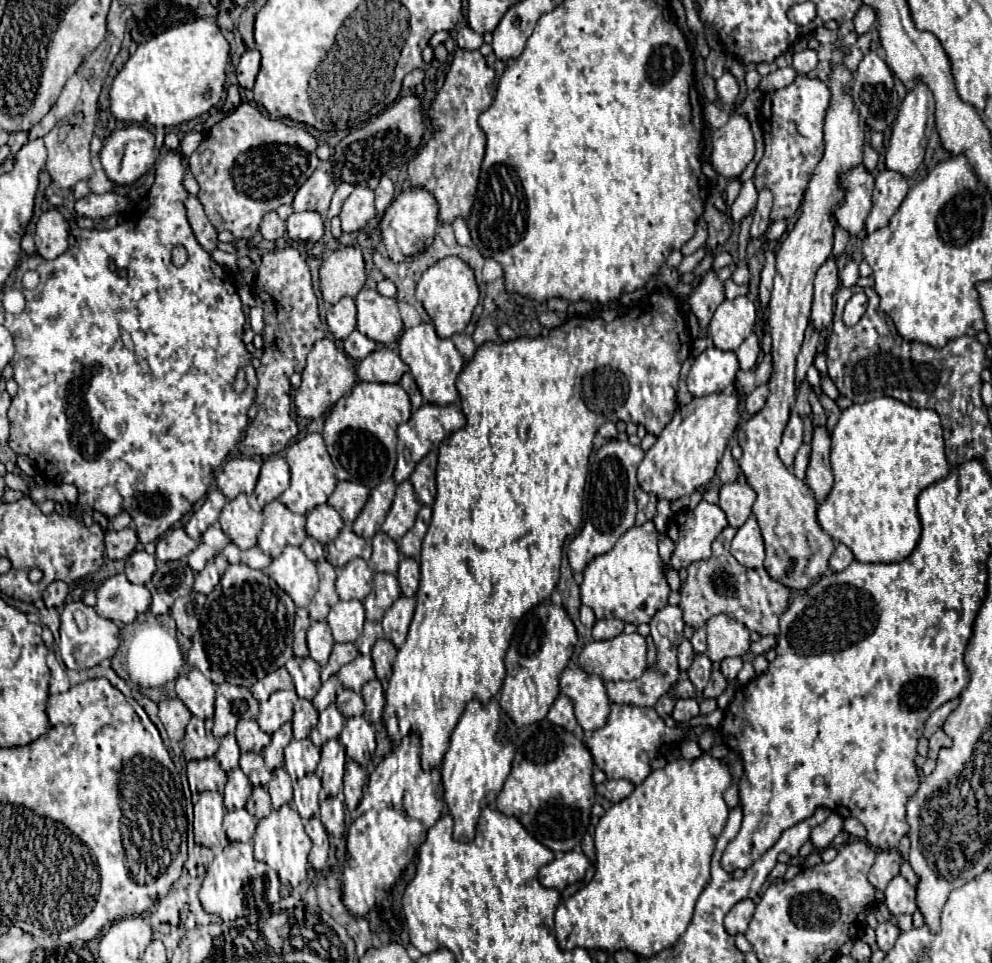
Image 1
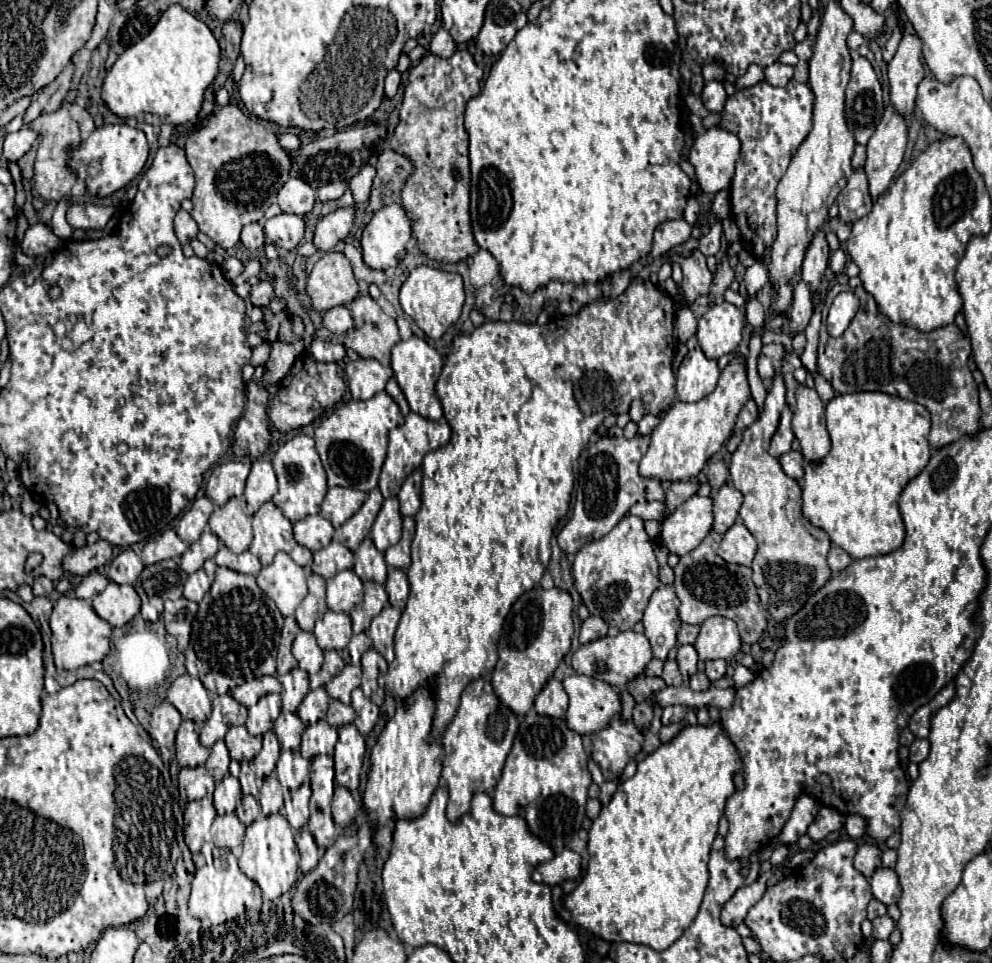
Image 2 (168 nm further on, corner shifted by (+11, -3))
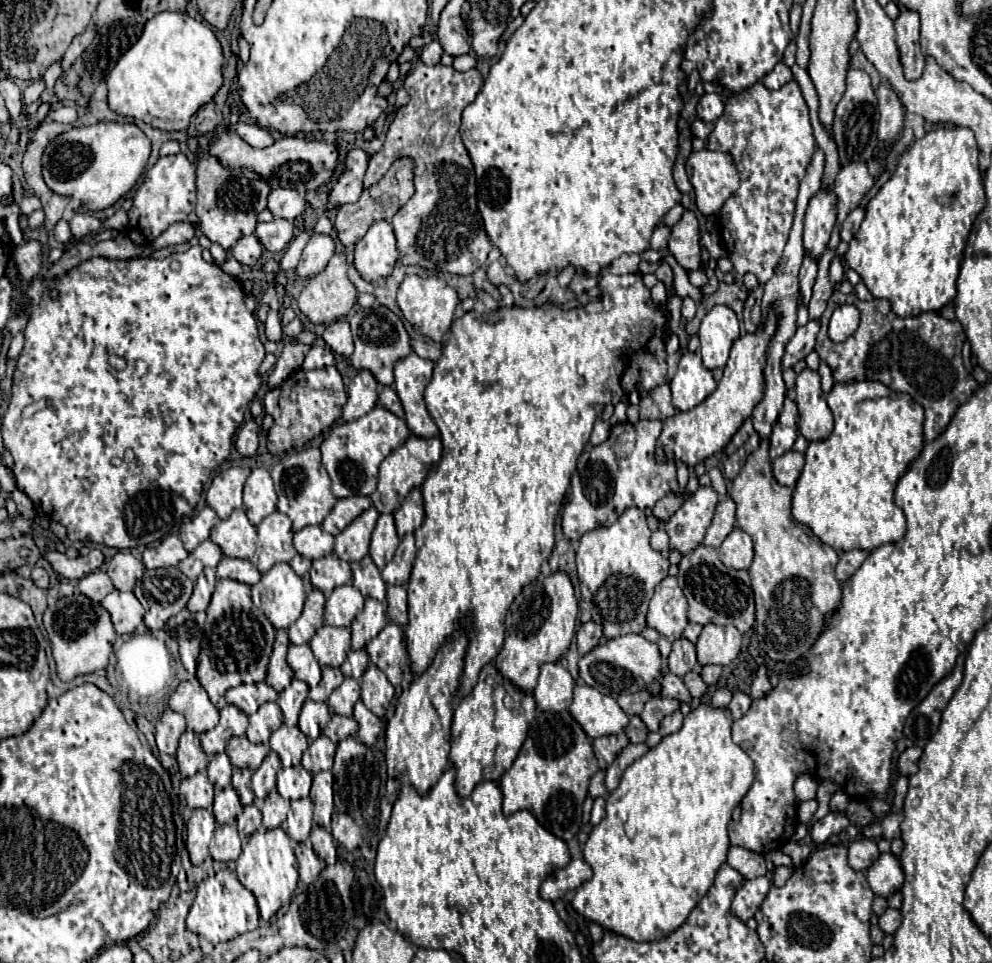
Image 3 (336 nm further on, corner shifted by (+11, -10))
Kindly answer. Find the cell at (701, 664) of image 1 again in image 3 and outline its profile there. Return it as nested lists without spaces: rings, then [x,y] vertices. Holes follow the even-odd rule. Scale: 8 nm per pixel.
[[[680,637],[672,643],[672,653],[668,657],[668,667],[674,675],[684,677],[696,665],[696,647],[688,639]]]

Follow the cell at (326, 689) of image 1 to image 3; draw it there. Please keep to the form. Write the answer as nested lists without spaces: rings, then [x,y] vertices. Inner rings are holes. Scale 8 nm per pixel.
[[[308,699],[300,711],[300,731],[304,731],[304,735],[308,735],[308,739],[316,739],[322,729],[328,725],[330,721],[330,707],[326,703],[316,703],[312,699]]]

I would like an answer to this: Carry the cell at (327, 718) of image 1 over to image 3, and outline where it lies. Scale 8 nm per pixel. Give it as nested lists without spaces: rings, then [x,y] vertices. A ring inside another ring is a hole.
[[[320,735],[318,739],[310,741],[310,747],[302,756],[301,765],[312,773],[330,771],[333,767],[334,749],[336,745],[326,735]]]

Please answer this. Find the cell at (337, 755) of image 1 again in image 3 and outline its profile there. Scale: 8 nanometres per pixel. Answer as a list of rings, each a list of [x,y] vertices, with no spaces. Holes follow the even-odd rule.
[[[320,771],[314,775],[309,797],[314,803],[314,823],[320,827],[330,827],[330,817],[334,811],[334,777],[330,771]]]

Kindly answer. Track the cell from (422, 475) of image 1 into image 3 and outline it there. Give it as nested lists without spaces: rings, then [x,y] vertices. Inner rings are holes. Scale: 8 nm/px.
[[[412,489],[406,497],[404,505],[394,513],[398,535],[404,537],[406,533],[414,533],[424,521],[424,501],[420,489]]]

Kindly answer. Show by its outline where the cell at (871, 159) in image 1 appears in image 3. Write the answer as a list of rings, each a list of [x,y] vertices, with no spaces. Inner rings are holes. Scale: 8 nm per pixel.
[[[854,209],[854,211],[846,217],[846,221],[842,223],[842,229],[840,229],[842,241],[848,243],[848,241],[854,237],[854,233],[860,229],[862,219],[864,219],[864,209]]]

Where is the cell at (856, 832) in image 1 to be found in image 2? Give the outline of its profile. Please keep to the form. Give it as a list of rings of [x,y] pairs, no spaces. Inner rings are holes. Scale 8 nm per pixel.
[[[848,816],[848,818],[846,818],[846,832],[848,832],[848,836],[854,838],[854,840],[862,838],[864,832],[866,832],[866,822],[864,822],[864,818],[860,818],[860,816]]]

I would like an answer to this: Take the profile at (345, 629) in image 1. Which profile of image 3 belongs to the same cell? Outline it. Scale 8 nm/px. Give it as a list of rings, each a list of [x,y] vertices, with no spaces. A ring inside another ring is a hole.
[[[324,625],[312,637],[310,647],[322,667],[340,667],[350,651],[350,631]]]

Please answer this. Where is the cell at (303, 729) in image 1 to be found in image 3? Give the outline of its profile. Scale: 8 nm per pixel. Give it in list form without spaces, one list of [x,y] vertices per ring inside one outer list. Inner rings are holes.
[[[282,725],[278,731],[272,733],[270,747],[274,753],[278,753],[282,767],[300,765],[302,753],[308,749],[308,737],[298,727]]]

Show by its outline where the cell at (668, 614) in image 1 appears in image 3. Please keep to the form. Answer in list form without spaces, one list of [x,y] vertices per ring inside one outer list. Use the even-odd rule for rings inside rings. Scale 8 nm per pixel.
[[[668,575],[658,585],[650,599],[648,609],[648,625],[660,631],[670,641],[682,637],[684,627],[688,625],[686,617],[686,597],[678,585],[678,579]]]

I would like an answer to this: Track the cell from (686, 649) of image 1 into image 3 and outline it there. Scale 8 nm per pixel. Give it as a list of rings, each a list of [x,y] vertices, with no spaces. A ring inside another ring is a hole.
[[[666,673],[662,679],[662,695],[668,699],[678,699],[678,701],[686,701],[686,703],[692,701],[690,691],[686,689],[684,681],[672,673]]]

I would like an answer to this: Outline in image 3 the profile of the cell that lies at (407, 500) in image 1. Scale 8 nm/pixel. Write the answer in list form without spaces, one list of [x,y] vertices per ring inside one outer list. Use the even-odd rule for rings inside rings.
[[[380,515],[376,529],[372,533],[372,543],[370,543],[370,557],[374,559],[376,567],[384,567],[396,553],[400,543],[400,537],[396,535],[394,527],[394,517],[392,515]]]

